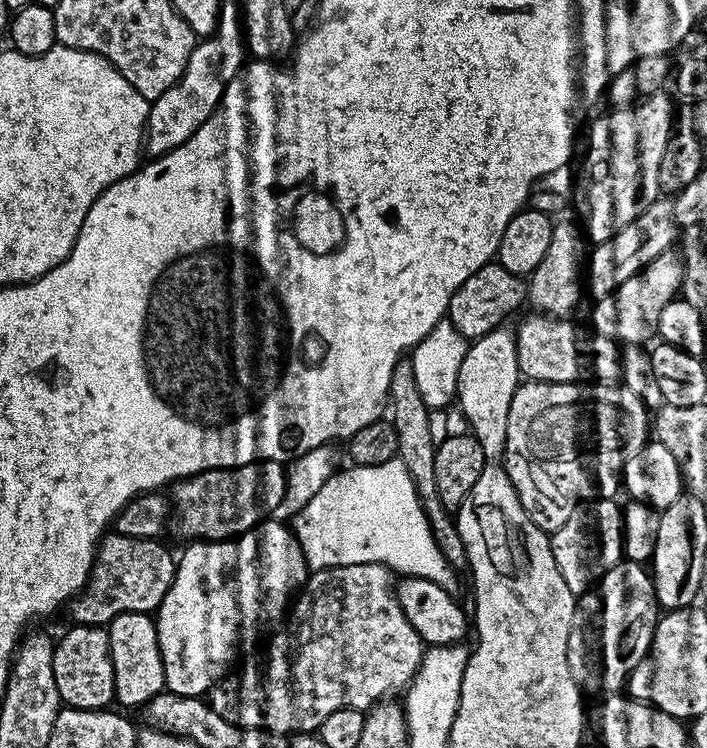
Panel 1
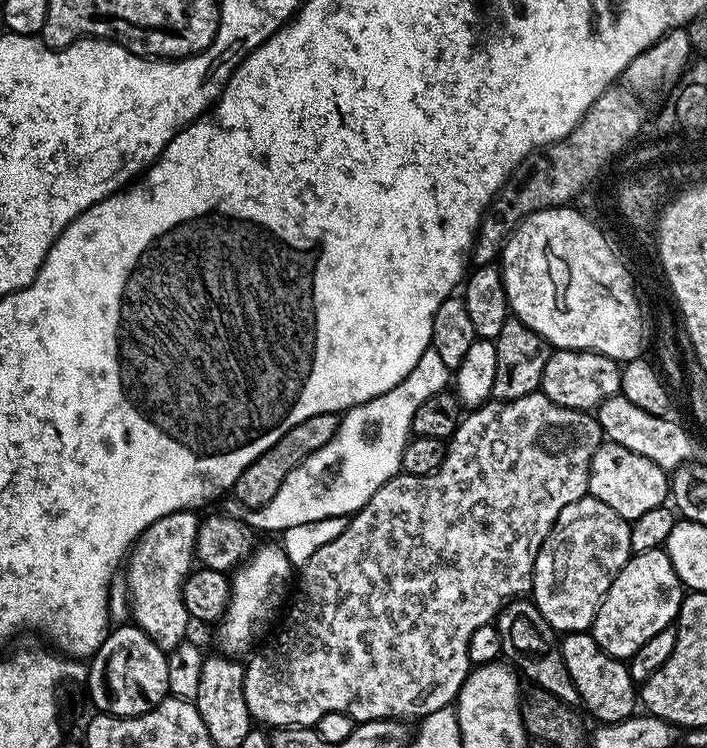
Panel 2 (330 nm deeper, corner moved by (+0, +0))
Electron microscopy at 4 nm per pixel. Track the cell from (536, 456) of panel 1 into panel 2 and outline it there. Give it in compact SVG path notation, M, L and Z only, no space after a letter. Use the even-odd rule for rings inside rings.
M541 391L526 394L526 398L481 404L479 408L469 411L447 441L444 461L437 472L429 476L398 474L390 478L377 490L374 498L370 498L370 502L366 502L366 506L362 506L349 519L346 530L342 530L334 542L326 542L326 546L322 546L322 550L318 550L318 554L314 554L314 558L299 569L298 583L287 609L288 625L272 641L269 639L261 652L253 651L250 656L252 661L244 664L246 706L253 721L260 723L261 720L276 728L315 726L322 714L331 712L345 712L357 722L402 720L412 716L423 718L434 710L449 707L460 693L460 687L470 671L470 634L474 634L478 626L493 623L509 600L531 593L532 571L538 550L544 545L558 514L562 514L570 502L578 502L588 495L588 471L601 442L600 421L595 415L558 406L558 402L550 402L550 398L546 398Z

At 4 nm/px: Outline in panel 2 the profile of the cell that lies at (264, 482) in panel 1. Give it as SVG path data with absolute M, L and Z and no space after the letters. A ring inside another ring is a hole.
M327 412L314 414L314 418L306 418L306 422L298 422L298 426L286 430L286 434L278 438L273 448L254 458L254 462L250 462L246 470L242 470L234 489L237 502L245 504L243 507L248 510L266 506L266 502L270 502L270 498L278 494L282 482L286 482L286 474L290 474L290 470L297 468L306 458L310 458L314 450L322 450L322 446L326 446L326 442L334 438L339 425L340 416L335 412Z

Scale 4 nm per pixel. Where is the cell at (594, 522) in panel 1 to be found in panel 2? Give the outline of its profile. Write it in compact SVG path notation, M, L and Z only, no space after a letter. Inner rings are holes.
M593 496L570 502L570 506L558 514L544 545L538 550L532 571L531 599L535 600L538 610L542 610L542 618L546 618L558 634L588 632L604 595L631 555L629 521Z

